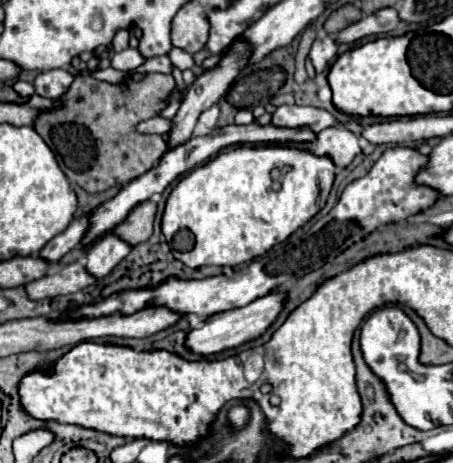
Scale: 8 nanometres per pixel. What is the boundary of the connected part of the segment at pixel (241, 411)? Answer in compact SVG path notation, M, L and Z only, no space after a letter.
M234 406L230 410L230 422L234 428L242 428L248 422L248 410L244 406Z

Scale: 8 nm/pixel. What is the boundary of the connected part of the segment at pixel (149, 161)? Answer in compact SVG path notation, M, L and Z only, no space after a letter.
M158 72L146 74L142 82L128 78L124 84L108 84L92 76L76 76L68 94L62 96L64 108L40 114L36 120L36 132L52 148L62 172L84 190L96 194L112 186L124 186L146 174L166 152L166 142L160 134L138 134L134 132L134 126L140 120L158 116L166 106L164 98L172 88L172 74Z

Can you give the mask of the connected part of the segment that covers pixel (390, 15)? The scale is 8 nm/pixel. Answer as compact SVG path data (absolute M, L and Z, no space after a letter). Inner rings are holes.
M382 8L376 14L370 14L370 16L362 18L360 22L354 22L354 24L346 26L344 30L340 30L336 36L336 44L342 44L342 42L354 44L368 36L386 34L386 32L394 30L398 24L400 24L400 20L396 18L396 8Z

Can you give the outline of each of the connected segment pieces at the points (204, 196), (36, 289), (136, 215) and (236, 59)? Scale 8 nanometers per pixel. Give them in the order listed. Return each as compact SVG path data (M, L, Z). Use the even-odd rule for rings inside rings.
M238 146L220 152L190 174L184 174L170 192L164 216L162 234L176 260L188 268L200 266L238 266L266 254L276 244L284 242L326 204L334 184L334 162L328 156L316 156L308 150L290 146Z
M74 262L52 276L44 276L34 282L28 282L24 288L26 288L30 300L44 300L44 298L54 298L54 296L84 290L92 282L94 282L94 278L84 270L84 266Z
M142 202L138 204L124 222L120 222L112 232L124 240L130 246L142 244L150 238L152 234L152 224L154 224L154 214L156 214L156 204L154 202Z
M236 40L236 42L232 42L228 54L224 54L224 58L222 58L222 62L220 62L220 66L216 70L208 70L208 72L200 74L194 80L194 84L188 88L188 94L182 100L182 104L180 104L180 108L178 108L178 112L176 112L174 120L172 120L172 128L168 132L168 150L174 150L176 146L180 146L180 144L184 144L184 142L188 142L192 138L192 130L194 130L194 126L198 122L198 116L204 110L208 110L210 106L214 106L224 96L224 92L228 90L228 86L234 82L234 78L238 76L238 72L246 64L248 64L248 46L244 42Z

